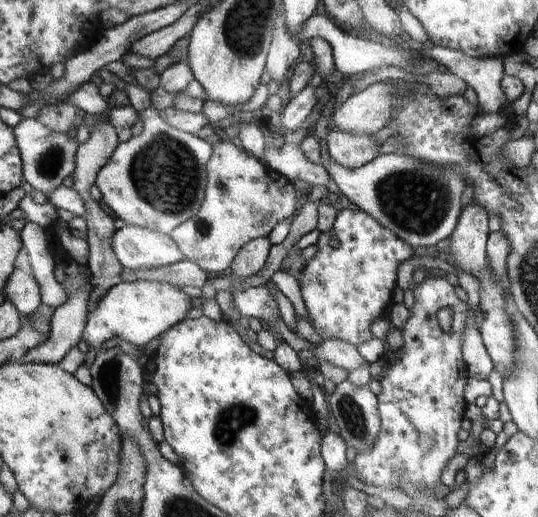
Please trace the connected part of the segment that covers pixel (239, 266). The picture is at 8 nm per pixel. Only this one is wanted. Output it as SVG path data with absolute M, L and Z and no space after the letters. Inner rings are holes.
M267 237L250 240L235 255L234 262L230 266L232 272L235 273L235 276L239 276L239 278L249 278L249 276L257 274L265 266L270 247Z

